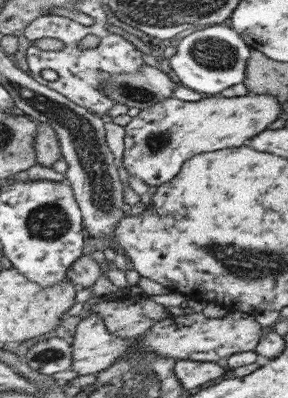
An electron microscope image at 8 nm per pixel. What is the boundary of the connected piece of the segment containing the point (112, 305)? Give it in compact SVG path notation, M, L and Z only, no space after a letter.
M93 295L91 298L92 304L88 314L99 314L108 329L108 332L114 333L120 338L138 339L138 336L146 334L157 322L166 320L172 317L172 314L166 310L162 304L157 304L154 298L145 298L144 296L128 296L122 302L113 299L112 297L100 298Z

